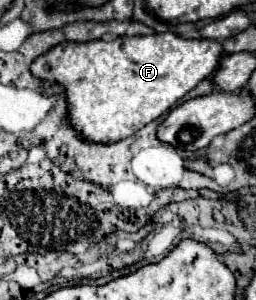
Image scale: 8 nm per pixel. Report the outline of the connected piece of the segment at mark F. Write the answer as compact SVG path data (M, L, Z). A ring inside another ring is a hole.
M164 32L84 44L60 44L36 58L30 72L44 82L64 86L66 120L82 142L112 144L166 114L186 92L216 70L218 56L218 42L184 40L172 32Z

